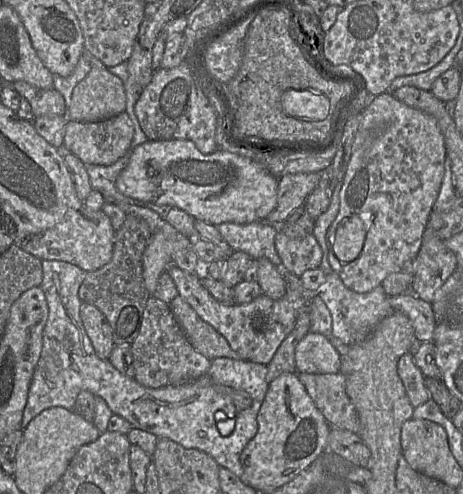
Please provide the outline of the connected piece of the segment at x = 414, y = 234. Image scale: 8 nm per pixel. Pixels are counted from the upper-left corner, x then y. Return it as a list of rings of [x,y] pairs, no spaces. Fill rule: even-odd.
[[[388,91],[371,97],[360,114],[360,124],[339,194],[339,211],[326,238],[329,264],[347,288],[358,293],[369,292],[381,285],[389,274],[400,271],[405,262],[416,257],[429,215],[441,189],[446,155],[444,135],[432,115],[406,105]],[[367,211],[373,213],[373,221],[367,230],[361,254],[351,262],[340,261],[333,248],[338,226],[345,218]]]

